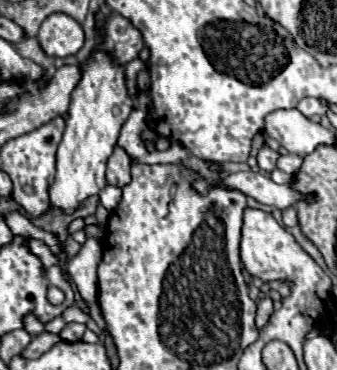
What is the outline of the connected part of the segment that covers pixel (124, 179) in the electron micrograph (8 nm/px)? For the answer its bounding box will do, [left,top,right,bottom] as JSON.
[106,147,130,187]

